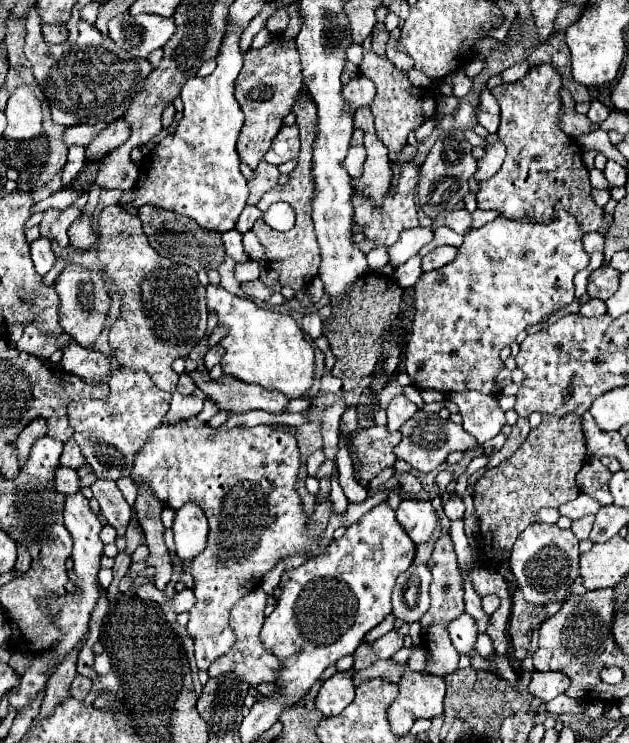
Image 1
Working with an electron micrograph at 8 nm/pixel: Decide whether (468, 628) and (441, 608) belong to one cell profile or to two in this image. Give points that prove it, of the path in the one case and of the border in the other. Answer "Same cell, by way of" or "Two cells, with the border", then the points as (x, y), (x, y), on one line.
Two cells, with the border (461, 655), (453, 647), (447, 631), (447, 625), (465, 613)

